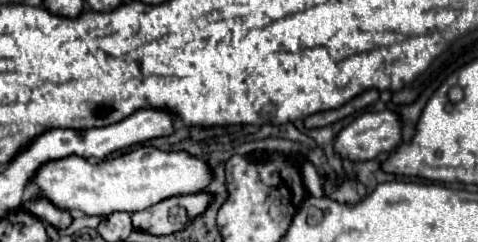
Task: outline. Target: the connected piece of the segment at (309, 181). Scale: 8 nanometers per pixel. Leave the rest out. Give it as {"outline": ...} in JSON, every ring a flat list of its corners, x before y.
{"outline":[[305,166,303,168,303,178,305,178,305,184,307,184,307,190,315,192,315,196,321,196,321,176,315,172,315,168,309,168]]}

